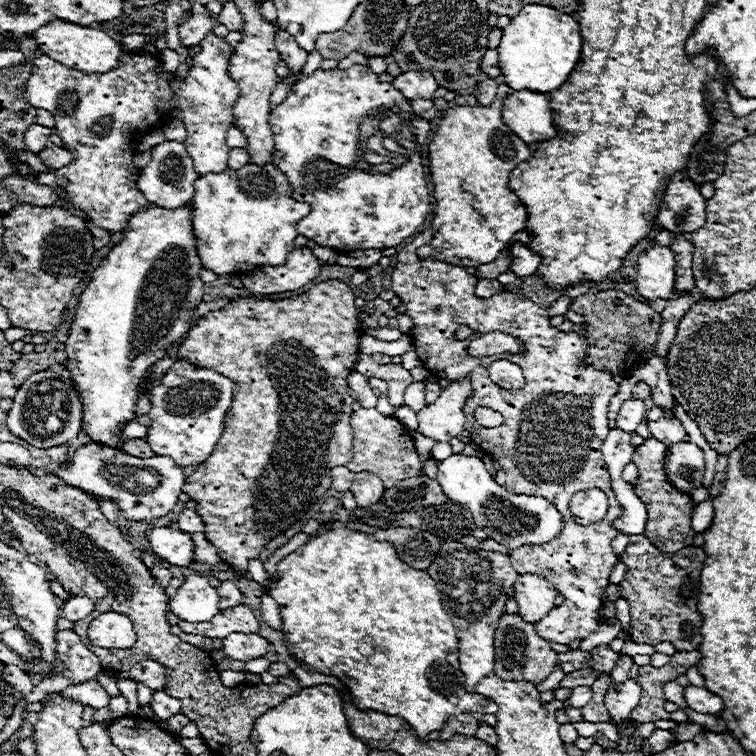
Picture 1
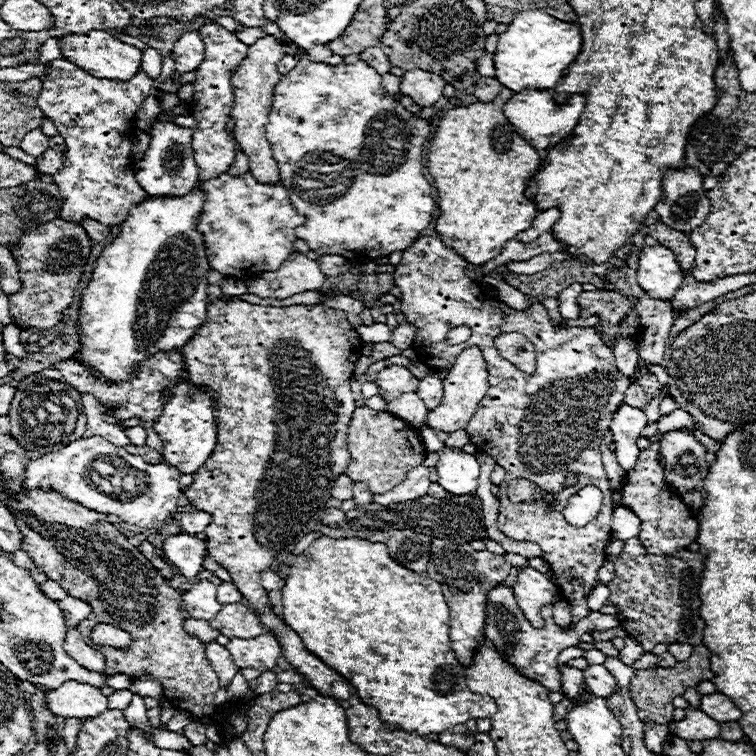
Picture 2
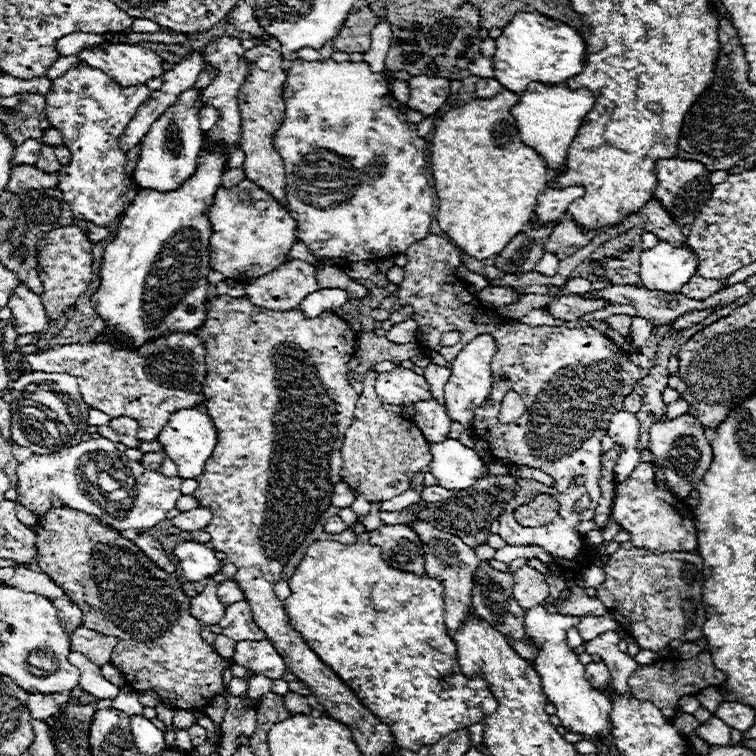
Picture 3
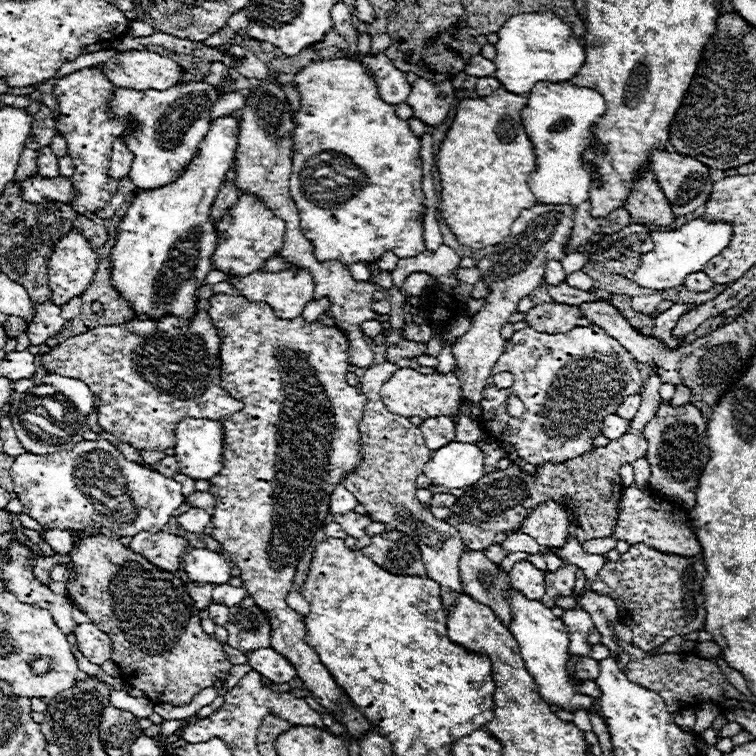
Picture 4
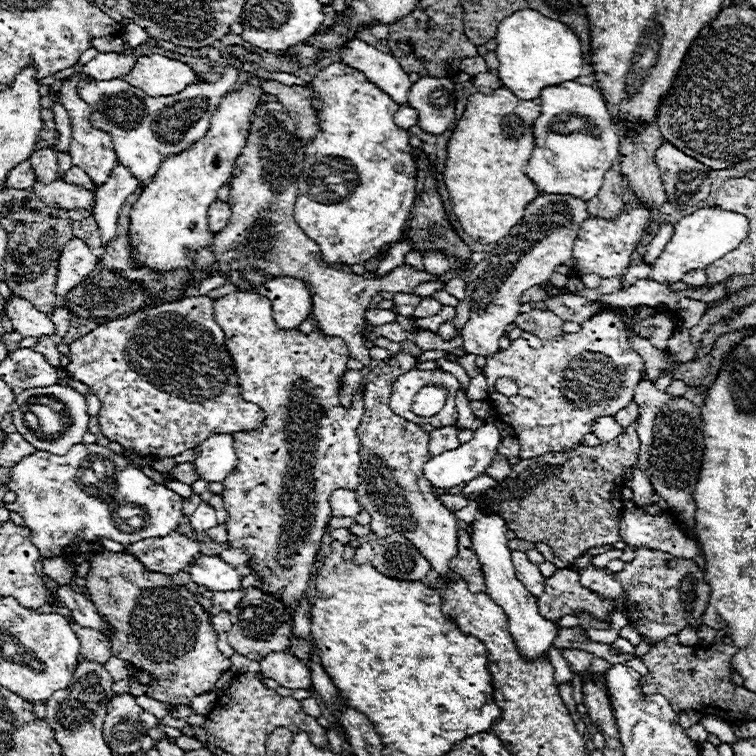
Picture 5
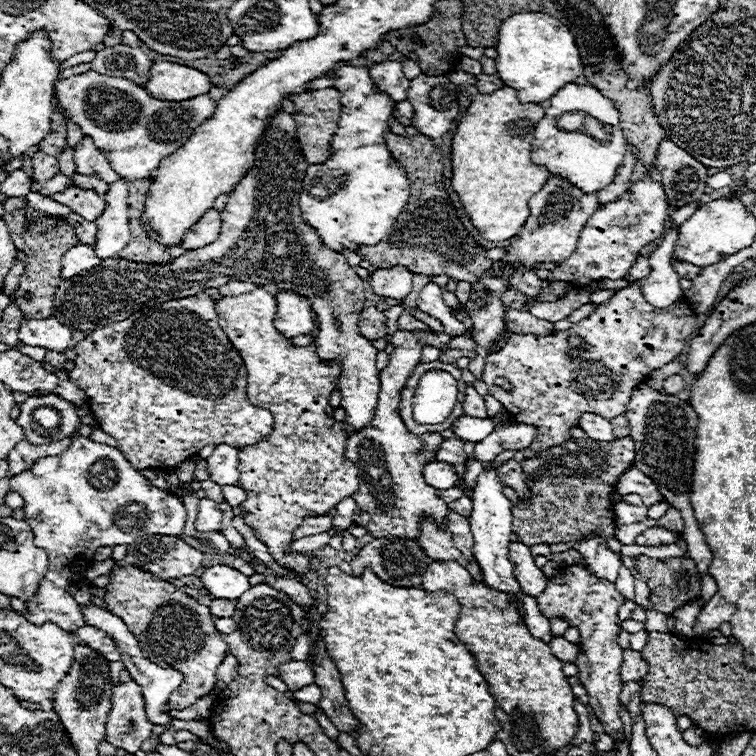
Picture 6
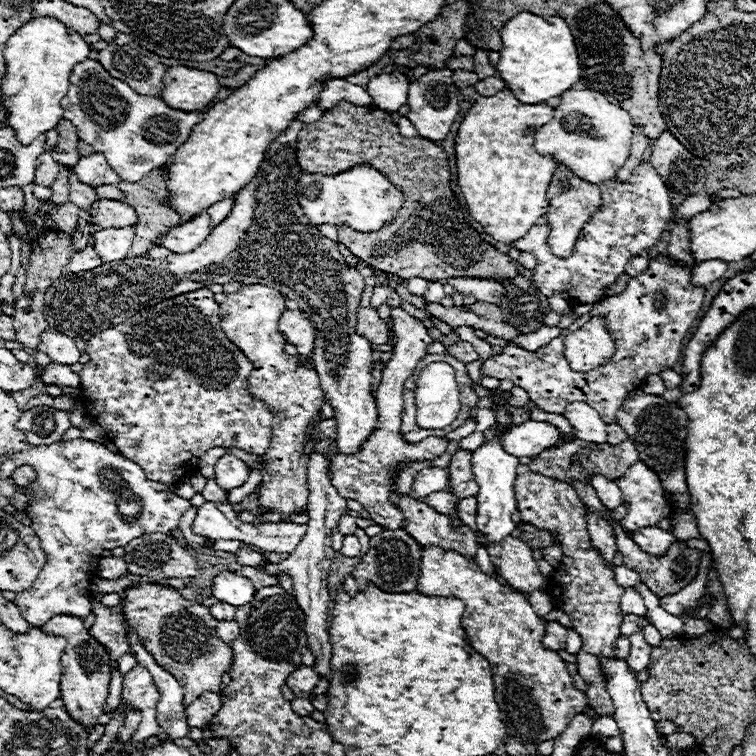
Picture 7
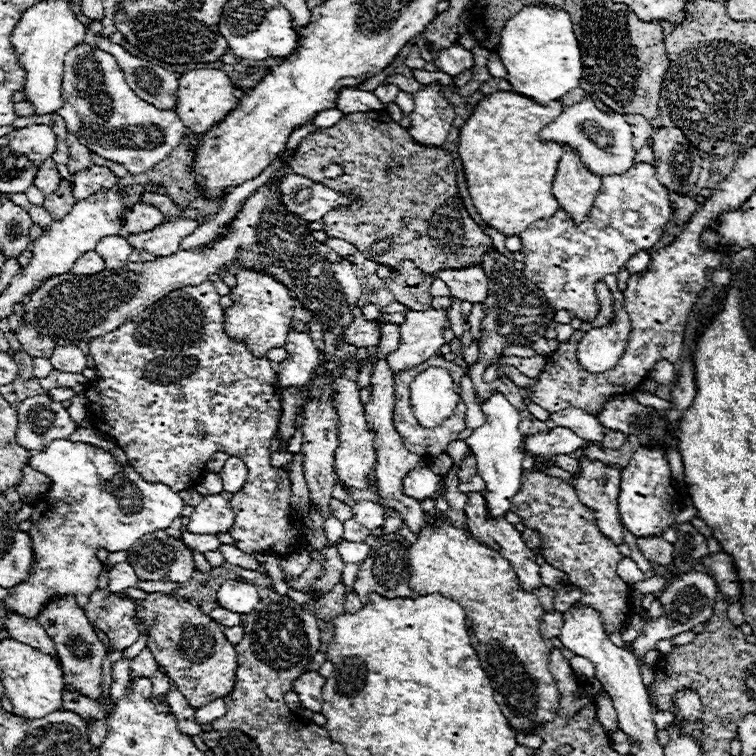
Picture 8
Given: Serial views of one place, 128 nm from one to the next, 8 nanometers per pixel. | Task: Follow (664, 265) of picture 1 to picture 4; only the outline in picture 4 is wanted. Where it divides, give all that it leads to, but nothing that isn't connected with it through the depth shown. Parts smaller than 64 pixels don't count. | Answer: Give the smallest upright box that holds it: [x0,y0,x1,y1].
[561,216,734,290]

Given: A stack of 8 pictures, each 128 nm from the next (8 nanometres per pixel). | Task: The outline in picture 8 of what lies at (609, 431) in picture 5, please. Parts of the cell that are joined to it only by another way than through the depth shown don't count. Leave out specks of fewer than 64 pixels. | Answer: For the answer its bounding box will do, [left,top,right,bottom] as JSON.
[550,408,604,442]

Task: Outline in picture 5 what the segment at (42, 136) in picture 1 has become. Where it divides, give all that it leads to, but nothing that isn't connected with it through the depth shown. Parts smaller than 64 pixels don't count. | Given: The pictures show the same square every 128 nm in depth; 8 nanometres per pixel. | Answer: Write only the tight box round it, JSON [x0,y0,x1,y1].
[4,160,36,190]

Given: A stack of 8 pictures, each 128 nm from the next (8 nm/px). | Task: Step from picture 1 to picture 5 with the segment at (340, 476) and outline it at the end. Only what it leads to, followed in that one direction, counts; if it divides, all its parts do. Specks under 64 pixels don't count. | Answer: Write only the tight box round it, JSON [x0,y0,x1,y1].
[330,490,362,518]

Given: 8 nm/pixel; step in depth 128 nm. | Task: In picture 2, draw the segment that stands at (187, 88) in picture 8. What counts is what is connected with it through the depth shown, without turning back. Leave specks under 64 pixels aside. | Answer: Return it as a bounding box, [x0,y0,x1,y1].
[60,30,142,80]

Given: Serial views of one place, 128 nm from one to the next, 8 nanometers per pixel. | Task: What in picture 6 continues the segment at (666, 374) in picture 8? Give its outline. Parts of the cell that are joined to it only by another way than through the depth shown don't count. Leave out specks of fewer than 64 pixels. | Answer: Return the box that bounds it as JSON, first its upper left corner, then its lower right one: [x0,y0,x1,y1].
[664,374,684,394]

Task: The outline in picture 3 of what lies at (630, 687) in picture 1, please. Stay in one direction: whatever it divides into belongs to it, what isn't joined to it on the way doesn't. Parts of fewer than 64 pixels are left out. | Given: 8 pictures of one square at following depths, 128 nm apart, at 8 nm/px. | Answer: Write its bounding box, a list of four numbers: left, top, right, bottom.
[584,662,610,690]

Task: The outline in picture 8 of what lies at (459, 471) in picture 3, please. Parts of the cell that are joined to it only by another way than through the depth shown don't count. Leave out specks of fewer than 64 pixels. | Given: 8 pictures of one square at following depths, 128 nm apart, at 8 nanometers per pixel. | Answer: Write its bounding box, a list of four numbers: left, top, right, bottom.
[402,428,590,500]

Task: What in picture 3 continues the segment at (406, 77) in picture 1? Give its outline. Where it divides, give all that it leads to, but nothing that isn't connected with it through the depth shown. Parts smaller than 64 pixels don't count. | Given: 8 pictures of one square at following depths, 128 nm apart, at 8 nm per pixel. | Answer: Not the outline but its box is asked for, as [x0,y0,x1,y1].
[408,76,450,118]

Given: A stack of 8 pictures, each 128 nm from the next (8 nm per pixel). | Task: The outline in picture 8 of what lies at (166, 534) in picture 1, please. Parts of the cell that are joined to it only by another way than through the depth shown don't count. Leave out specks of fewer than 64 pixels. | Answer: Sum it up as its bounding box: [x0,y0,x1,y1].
[218,580,260,614]

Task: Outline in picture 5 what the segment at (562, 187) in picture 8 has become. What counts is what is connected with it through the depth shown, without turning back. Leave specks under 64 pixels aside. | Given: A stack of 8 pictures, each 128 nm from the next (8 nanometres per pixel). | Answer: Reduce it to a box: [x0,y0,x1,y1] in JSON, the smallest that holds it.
[462,194,588,356]

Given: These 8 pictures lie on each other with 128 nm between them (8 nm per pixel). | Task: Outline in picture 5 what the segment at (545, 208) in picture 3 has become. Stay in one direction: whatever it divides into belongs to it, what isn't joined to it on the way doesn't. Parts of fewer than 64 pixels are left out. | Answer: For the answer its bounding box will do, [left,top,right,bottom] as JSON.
[526,82,620,200]

